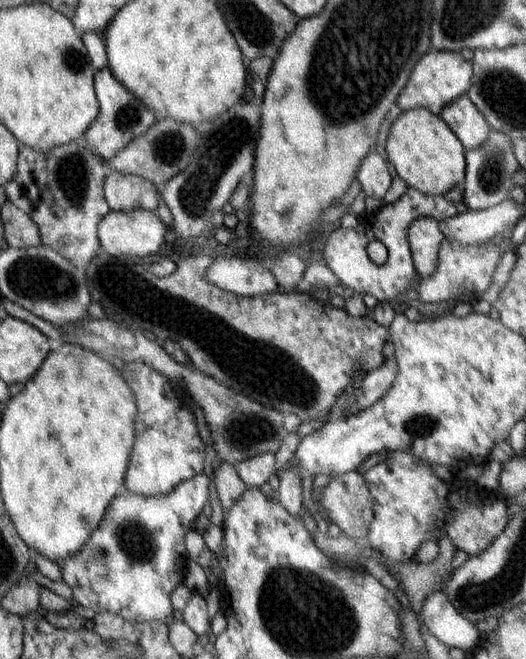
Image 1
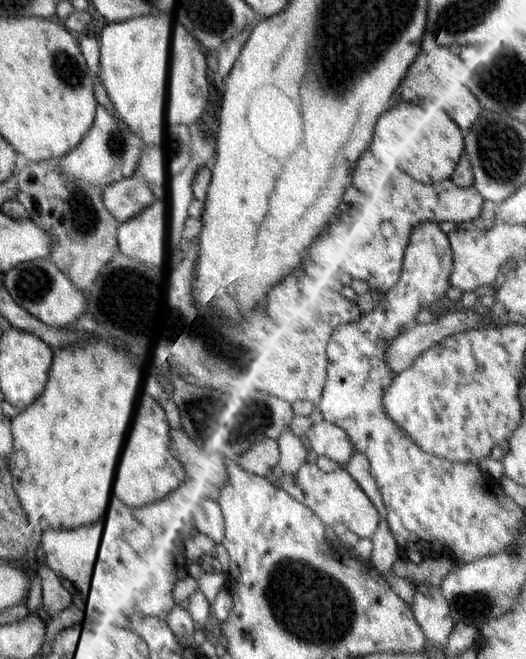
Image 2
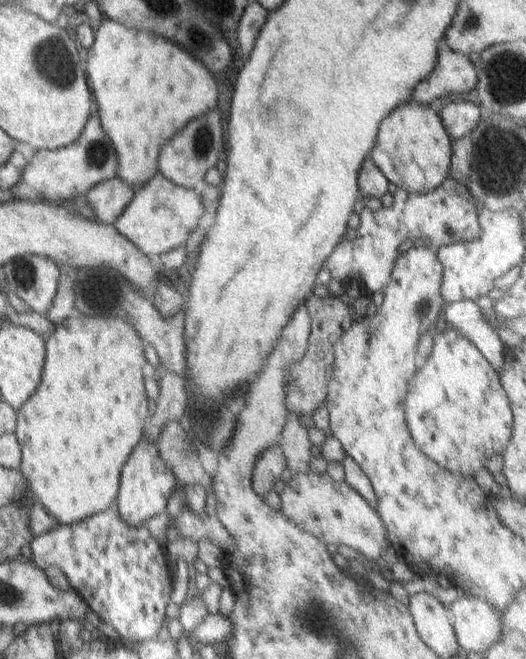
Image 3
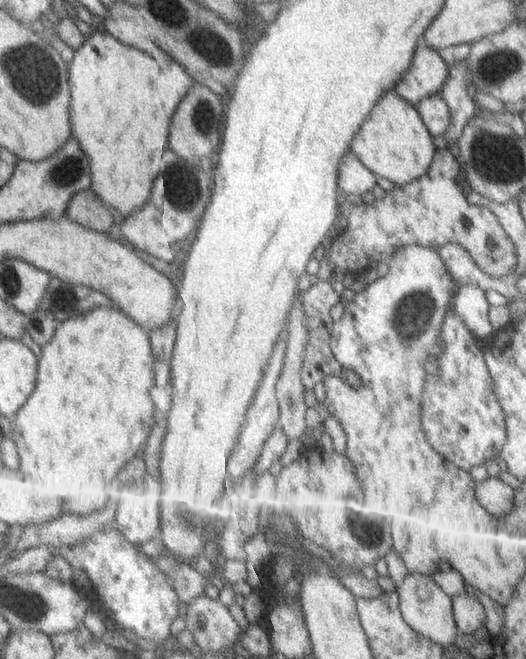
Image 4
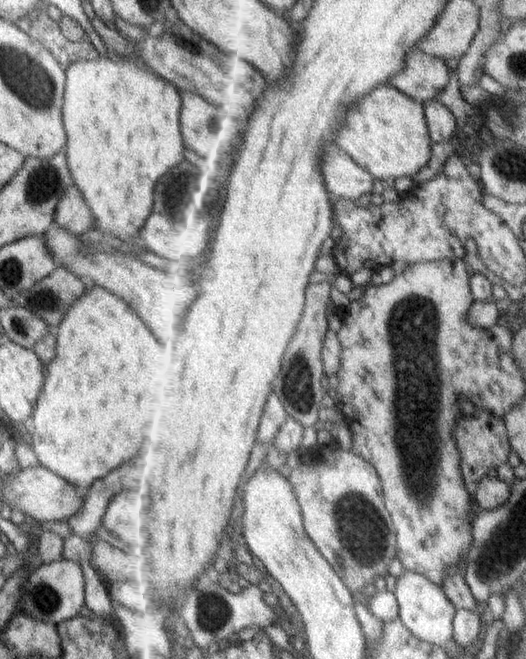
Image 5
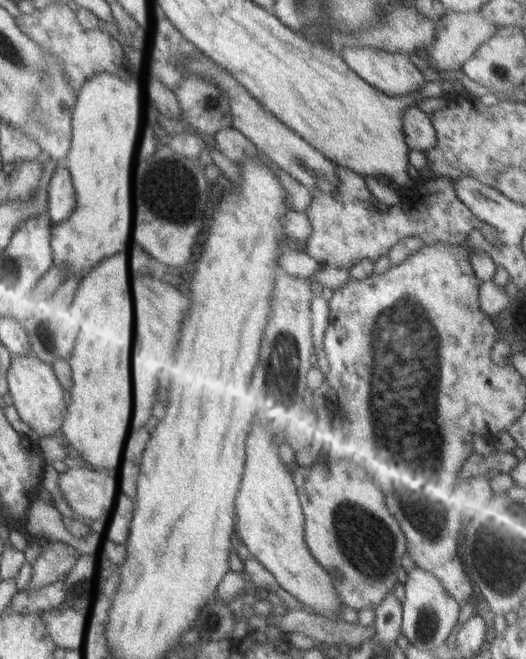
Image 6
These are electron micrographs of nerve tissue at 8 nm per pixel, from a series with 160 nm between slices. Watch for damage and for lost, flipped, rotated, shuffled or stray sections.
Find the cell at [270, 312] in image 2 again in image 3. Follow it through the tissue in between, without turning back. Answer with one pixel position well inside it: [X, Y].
[297, 608]

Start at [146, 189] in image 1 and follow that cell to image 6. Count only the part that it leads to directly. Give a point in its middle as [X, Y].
[61, 200]

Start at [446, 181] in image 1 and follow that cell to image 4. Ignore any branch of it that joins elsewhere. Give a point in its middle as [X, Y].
[394, 143]

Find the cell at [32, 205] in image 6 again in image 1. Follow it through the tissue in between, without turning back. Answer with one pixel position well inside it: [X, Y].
[121, 119]

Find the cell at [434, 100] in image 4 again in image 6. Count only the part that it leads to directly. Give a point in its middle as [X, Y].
[419, 134]

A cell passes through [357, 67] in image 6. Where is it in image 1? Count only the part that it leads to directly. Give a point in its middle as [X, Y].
[438, 79]

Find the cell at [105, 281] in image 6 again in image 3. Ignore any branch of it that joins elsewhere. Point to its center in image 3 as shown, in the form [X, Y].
[78, 434]

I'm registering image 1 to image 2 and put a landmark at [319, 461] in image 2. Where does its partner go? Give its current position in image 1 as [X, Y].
[318, 468]

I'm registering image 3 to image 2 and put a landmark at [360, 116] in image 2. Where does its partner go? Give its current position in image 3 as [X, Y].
[375, 106]

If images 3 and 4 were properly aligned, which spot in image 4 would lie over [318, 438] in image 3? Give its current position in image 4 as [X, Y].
[307, 423]

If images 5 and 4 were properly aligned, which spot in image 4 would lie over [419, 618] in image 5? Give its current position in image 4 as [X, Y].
[423, 616]

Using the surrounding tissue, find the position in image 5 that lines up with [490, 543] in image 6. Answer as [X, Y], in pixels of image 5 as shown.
[486, 544]

